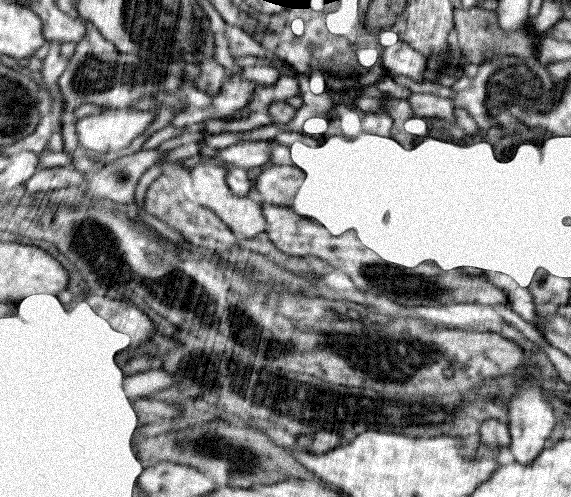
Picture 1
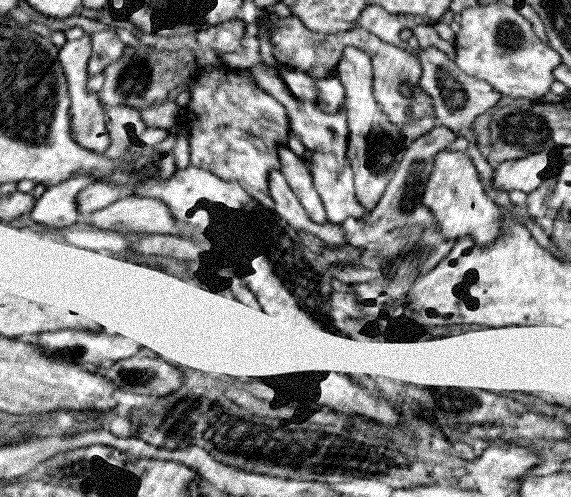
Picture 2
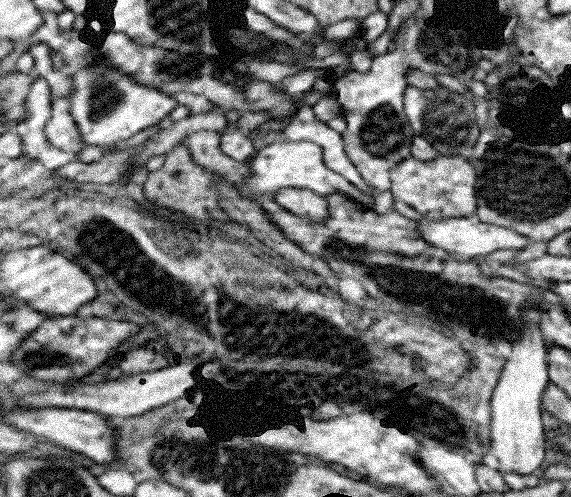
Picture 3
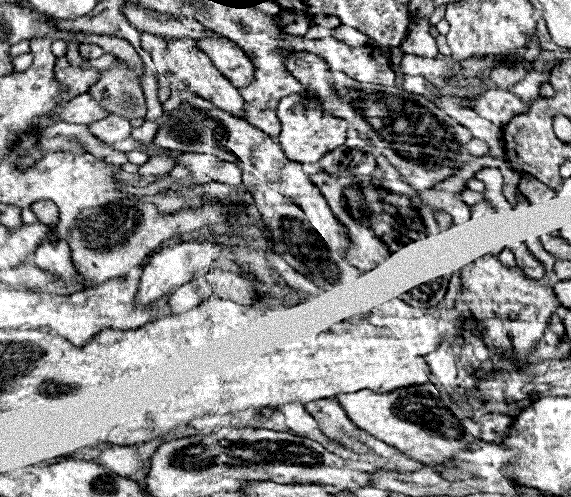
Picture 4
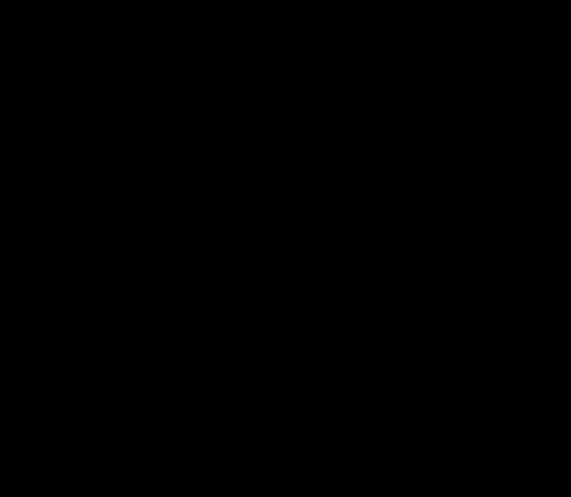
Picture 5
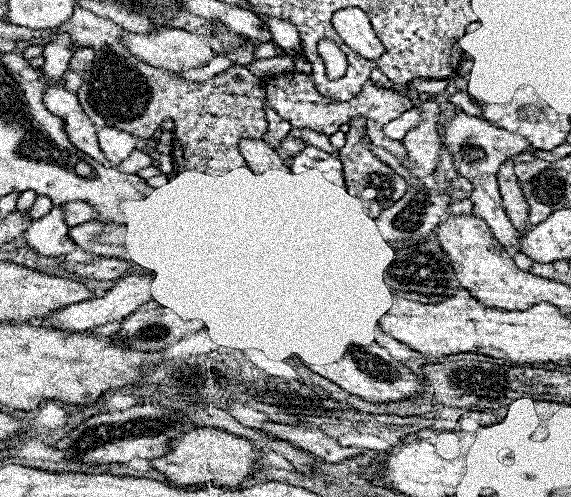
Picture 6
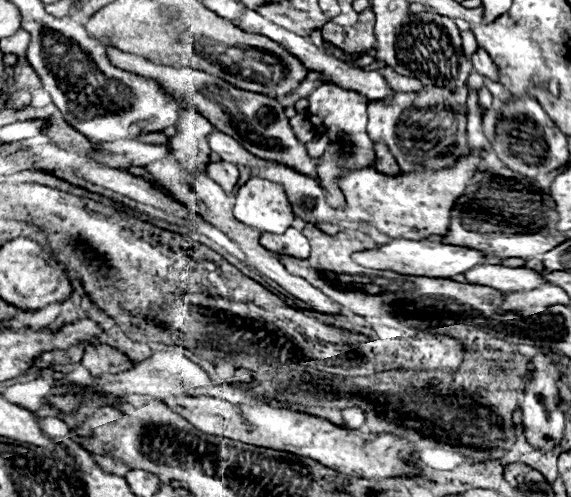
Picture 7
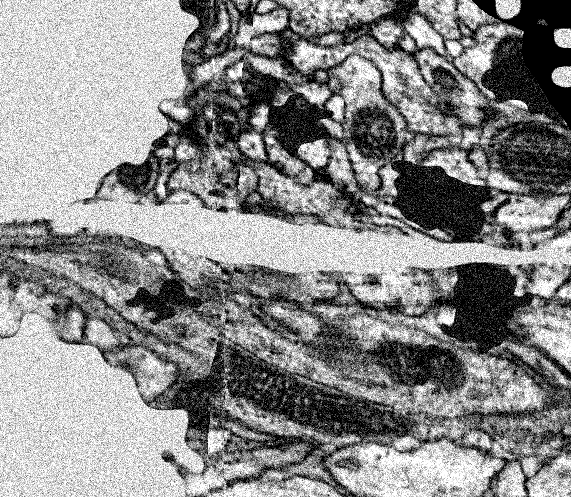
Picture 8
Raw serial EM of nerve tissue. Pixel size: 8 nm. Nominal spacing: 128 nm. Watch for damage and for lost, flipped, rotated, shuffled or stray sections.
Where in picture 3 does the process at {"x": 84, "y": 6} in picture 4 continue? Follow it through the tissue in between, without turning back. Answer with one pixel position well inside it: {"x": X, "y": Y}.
{"x": 0, "y": 13}

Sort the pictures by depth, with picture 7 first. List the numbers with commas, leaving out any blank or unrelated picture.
7, 3, 1, 8, 2, 6, 4

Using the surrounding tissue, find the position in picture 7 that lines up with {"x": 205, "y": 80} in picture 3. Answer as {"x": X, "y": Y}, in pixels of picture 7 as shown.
{"x": 191, "y": 94}

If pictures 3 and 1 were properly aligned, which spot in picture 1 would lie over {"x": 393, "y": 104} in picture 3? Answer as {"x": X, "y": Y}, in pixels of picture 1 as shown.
{"x": 386, "y": 128}

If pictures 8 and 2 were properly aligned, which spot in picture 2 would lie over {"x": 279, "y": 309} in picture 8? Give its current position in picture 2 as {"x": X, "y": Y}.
{"x": 283, "y": 311}

